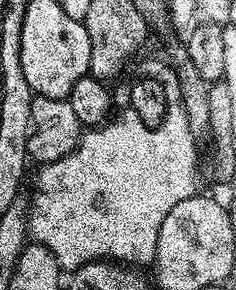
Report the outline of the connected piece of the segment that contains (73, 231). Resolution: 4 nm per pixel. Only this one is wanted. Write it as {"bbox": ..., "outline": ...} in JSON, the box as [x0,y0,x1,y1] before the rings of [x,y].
{"bbox":[27,73,198,271],"outline":[[[174,73],[167,75],[164,91],[169,107],[161,122],[148,126],[138,112],[124,108],[120,115],[85,129],[80,143],[65,158],[37,169],[36,191],[32,206],[27,207],[30,238],[54,252],[61,271],[76,271],[96,259],[155,263],[162,220],[170,216],[174,204],[198,193],[198,143],[190,134]]]}

